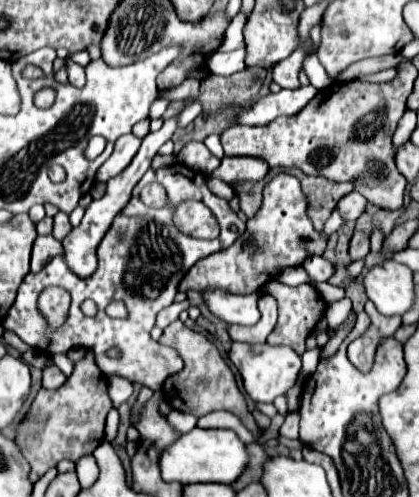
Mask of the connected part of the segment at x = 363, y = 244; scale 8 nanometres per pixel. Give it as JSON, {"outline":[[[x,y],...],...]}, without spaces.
{"outline":[[[356,231],[350,241],[350,257],[354,261],[364,259],[370,253],[370,235],[364,231]]]}

